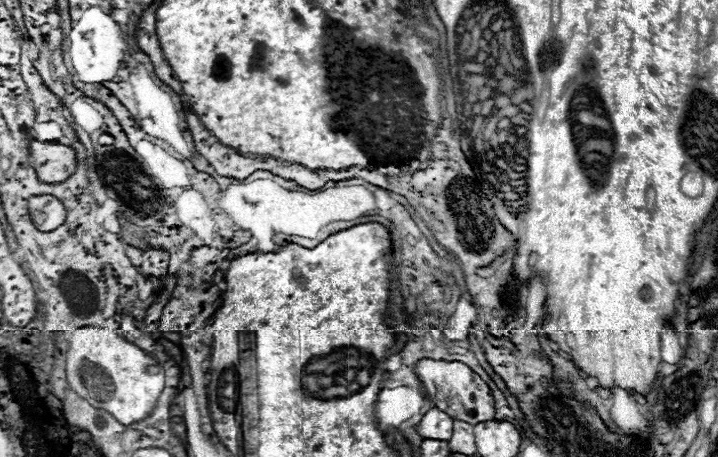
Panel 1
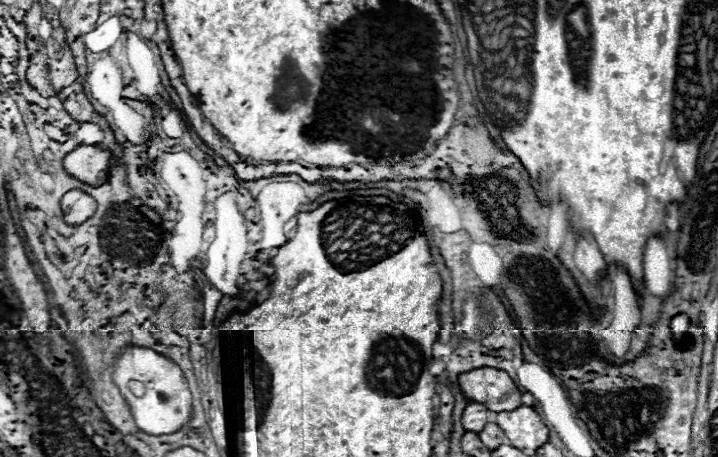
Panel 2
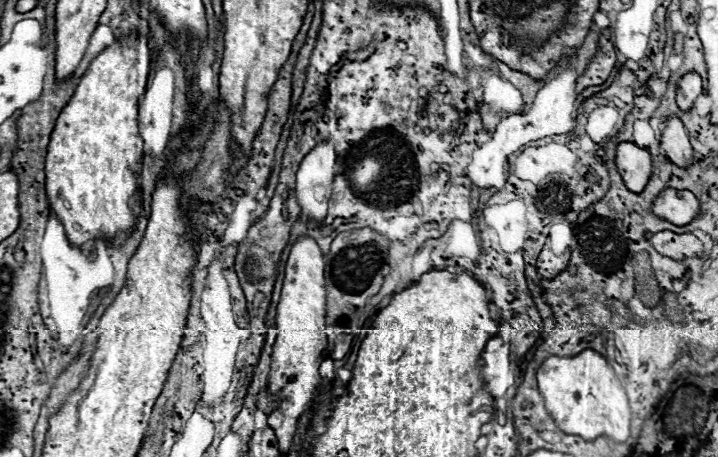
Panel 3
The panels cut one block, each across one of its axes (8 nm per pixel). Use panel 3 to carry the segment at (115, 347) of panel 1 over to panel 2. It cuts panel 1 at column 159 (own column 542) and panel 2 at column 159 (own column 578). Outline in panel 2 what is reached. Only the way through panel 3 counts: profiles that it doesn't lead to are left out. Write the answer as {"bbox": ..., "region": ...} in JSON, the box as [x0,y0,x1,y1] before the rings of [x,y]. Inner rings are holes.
{"bbox":[114,348,192,436],"region":[[[126,348],[116,360],[114,382],[132,408],[136,426],[152,436],[174,434],[192,418],[192,394],[182,370],[152,348]]]}

